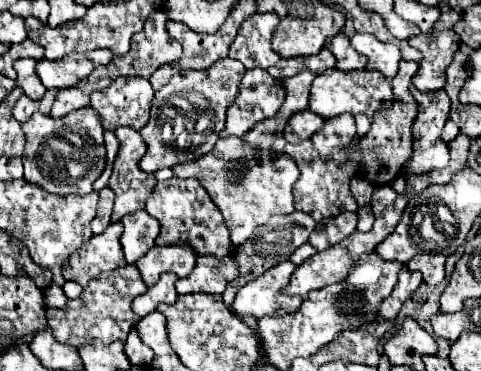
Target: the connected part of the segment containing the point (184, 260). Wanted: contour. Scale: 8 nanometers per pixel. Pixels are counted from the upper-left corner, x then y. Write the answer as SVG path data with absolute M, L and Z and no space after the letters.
M188 243L166 245L166 247L156 245L144 257L140 257L136 265L142 273L144 283L152 287L158 281L160 273L164 271L172 271L178 277L186 277L196 265L196 251Z

